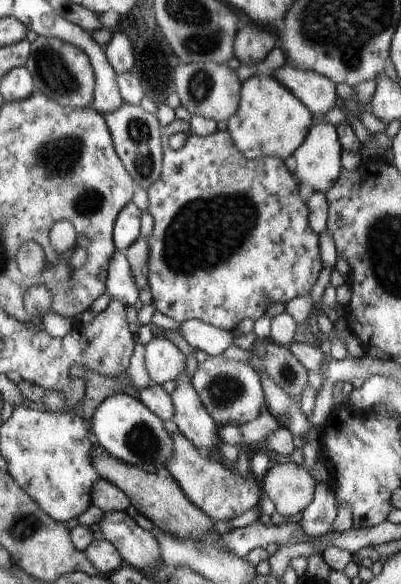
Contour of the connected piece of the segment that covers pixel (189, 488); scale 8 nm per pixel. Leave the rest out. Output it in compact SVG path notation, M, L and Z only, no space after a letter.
M181 431L170 433L169 437L173 441L173 457L164 468L169 471L187 499L206 517L227 522L257 507L261 495L264 494L257 481L241 479L241 476L234 474L222 460L199 451Z

